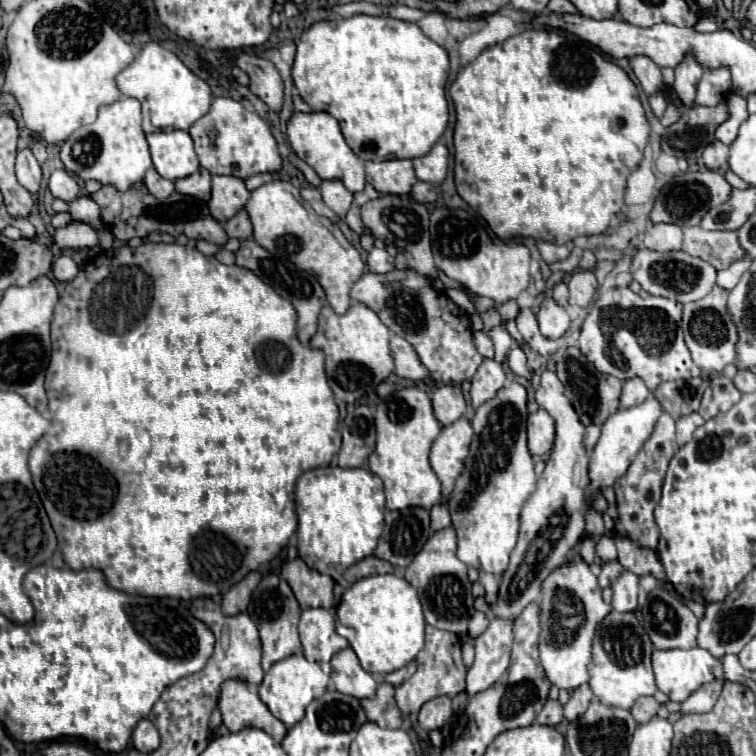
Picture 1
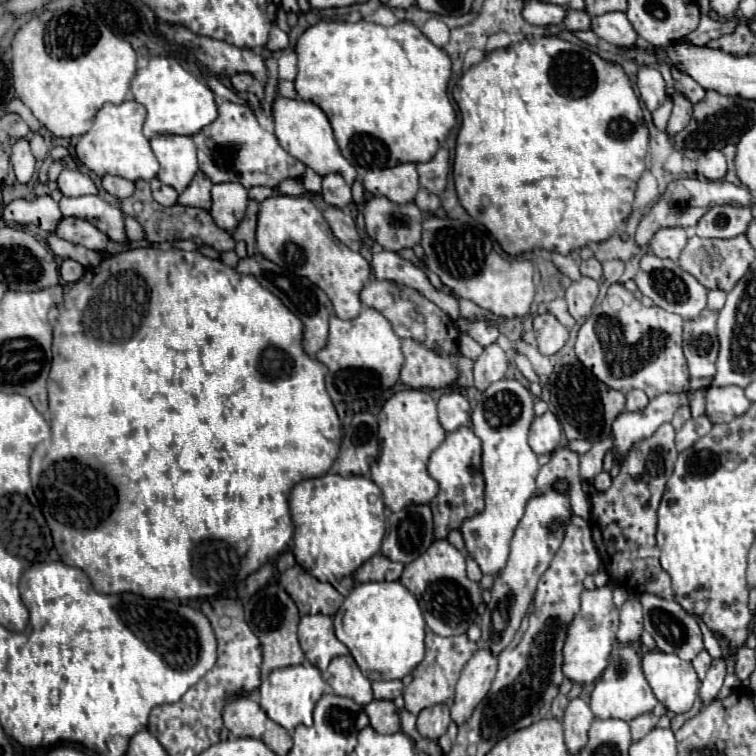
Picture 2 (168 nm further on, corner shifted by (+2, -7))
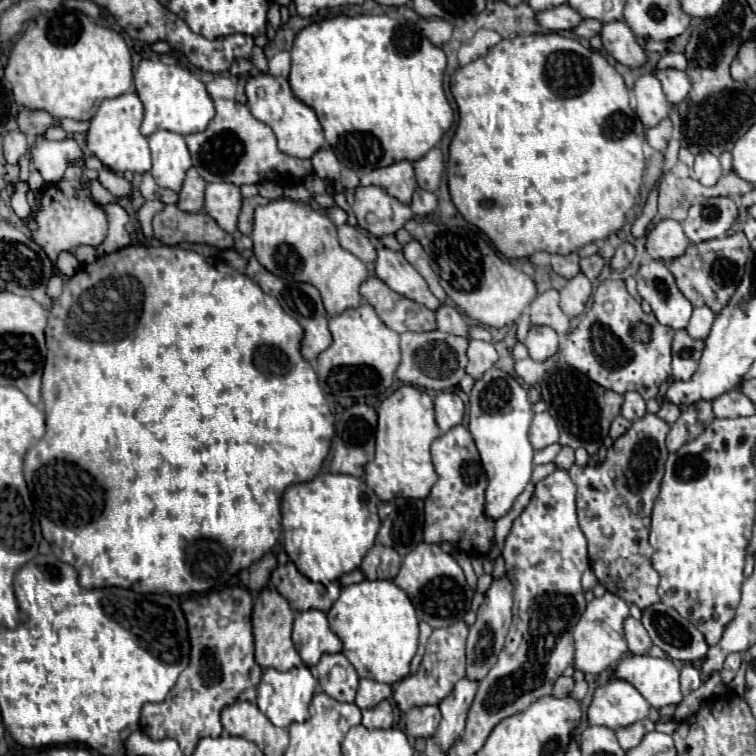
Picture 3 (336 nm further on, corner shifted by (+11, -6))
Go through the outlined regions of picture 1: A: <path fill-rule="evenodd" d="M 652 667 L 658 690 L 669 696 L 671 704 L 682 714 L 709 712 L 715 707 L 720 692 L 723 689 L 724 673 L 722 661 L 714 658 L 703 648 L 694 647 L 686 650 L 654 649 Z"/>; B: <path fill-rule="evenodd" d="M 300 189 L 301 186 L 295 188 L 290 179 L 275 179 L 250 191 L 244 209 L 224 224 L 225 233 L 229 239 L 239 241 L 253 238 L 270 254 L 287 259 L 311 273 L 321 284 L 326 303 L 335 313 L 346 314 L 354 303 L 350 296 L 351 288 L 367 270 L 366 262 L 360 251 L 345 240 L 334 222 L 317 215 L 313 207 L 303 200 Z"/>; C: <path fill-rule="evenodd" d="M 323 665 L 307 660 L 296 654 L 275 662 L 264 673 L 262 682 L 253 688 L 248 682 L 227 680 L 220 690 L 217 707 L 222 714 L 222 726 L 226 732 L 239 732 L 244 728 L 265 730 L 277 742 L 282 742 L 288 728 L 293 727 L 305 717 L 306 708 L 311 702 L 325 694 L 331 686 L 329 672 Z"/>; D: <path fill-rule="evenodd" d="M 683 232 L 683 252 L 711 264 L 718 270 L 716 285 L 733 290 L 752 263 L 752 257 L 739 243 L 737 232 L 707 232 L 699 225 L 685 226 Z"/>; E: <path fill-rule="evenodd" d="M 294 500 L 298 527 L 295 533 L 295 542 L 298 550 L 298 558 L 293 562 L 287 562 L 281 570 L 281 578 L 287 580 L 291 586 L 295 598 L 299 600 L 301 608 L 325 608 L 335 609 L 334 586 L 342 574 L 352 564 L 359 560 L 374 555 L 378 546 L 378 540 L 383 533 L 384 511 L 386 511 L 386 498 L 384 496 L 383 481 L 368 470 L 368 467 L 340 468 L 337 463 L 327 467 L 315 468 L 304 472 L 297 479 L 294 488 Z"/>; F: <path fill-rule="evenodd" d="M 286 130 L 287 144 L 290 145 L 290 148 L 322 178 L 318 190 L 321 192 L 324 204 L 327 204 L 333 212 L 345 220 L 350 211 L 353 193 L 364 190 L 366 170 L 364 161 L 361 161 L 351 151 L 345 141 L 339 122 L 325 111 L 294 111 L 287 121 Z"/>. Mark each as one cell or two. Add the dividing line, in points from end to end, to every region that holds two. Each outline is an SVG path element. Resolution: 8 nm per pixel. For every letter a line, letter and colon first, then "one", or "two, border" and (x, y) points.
A: two, border (723, 679), (716, 678), (703, 683), (678, 707)
B: two, border (244, 209), (250, 219), (252, 237)
C: two, border (257, 688), (260, 700), (288, 727)
D: two, border (747, 255), (735, 261), (729, 267), (718, 271)
E: two, border (299, 557), (313, 569), (330, 575), (336, 581)
F: two, border (322, 180), (336, 178), (352, 193)

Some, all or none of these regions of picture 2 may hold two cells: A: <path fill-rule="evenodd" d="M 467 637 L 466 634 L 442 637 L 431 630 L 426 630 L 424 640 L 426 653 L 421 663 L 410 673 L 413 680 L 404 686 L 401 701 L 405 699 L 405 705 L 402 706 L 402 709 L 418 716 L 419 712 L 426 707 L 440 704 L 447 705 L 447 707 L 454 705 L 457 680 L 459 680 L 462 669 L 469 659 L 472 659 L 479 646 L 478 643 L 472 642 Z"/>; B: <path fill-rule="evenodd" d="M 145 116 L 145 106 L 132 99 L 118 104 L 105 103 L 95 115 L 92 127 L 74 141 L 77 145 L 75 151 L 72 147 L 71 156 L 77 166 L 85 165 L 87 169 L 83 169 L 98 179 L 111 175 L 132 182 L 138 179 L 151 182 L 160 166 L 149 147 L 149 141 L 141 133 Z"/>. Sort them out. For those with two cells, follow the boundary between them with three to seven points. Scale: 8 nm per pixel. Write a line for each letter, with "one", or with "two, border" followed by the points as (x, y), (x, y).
A: one
B: one

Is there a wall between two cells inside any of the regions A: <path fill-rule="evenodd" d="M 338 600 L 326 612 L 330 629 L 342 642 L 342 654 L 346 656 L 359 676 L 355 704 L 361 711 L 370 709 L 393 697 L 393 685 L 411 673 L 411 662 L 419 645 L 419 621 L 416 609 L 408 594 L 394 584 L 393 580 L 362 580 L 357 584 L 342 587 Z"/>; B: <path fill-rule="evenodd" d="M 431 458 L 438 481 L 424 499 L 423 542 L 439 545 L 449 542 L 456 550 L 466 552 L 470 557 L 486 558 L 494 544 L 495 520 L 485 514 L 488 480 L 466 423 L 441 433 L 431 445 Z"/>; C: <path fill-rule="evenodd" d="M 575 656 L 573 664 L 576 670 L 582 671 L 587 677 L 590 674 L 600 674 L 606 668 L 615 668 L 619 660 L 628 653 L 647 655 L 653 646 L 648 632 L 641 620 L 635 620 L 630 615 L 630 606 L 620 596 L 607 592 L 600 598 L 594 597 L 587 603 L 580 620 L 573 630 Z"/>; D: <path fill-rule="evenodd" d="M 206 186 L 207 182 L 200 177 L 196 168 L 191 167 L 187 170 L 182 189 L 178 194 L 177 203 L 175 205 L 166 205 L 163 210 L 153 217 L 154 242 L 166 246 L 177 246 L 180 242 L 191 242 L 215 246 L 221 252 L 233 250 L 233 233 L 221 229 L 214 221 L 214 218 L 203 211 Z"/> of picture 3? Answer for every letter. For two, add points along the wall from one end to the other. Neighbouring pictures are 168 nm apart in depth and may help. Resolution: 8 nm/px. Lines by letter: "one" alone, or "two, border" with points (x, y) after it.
A: two, border (359, 679), (375, 679), (392, 685)
B: one
C: two, border (630, 617), (623, 623), (623, 634), (629, 652)
D: two, border (175, 205), (185, 211), (202, 211)

